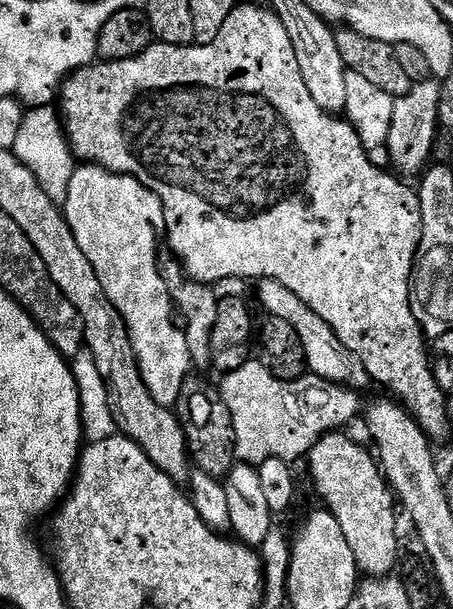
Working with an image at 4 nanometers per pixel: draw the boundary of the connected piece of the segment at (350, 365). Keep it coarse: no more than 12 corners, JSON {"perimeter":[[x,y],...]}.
{"perimeter":[[261,279],[268,316],[286,318],[313,376],[369,383],[364,364],[294,290]]}

